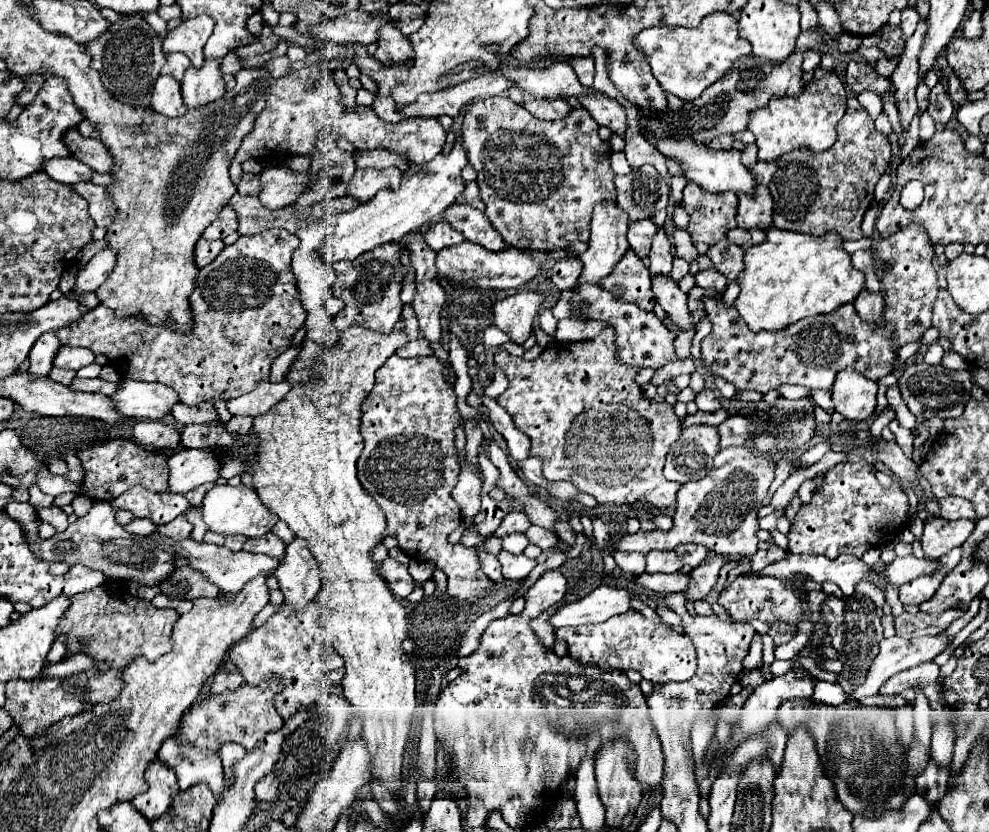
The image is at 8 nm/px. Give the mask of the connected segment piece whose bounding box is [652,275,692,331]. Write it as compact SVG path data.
M652 275L652 293L656 301L664 307L668 319L680 329L692 329L692 313L686 307L686 295L680 291L678 283L668 275Z

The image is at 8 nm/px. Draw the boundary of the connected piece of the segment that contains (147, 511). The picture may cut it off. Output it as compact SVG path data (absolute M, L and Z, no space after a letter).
M134 485L114 501L110 501L116 509L126 509L134 517L146 517L156 525L166 525L172 521L176 515L186 511L190 505L184 495L172 495L172 493L162 493L156 495L142 485Z

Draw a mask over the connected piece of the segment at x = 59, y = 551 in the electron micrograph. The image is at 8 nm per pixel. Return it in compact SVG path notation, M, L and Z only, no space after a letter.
M8 499L6 513L24 527L24 535L32 547L32 553L46 563L62 561L70 567L80 563L88 569L104 573L106 577L122 577L142 585L158 585L162 579L168 577L168 573L174 571L174 561L170 559L170 555L156 547L150 537L136 537L124 531L124 527L114 521L116 509L106 501L94 503L94 507L76 523L68 525L64 533L56 533L52 539L46 541L40 541L38 537L38 521L28 521L28 517L36 517L36 511L30 503L18 503L14 499Z

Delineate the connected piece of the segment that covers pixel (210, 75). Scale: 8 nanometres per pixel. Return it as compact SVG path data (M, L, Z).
M206 59L200 69L188 67L182 79L182 95L188 109L206 105L224 95L224 79L220 59Z

